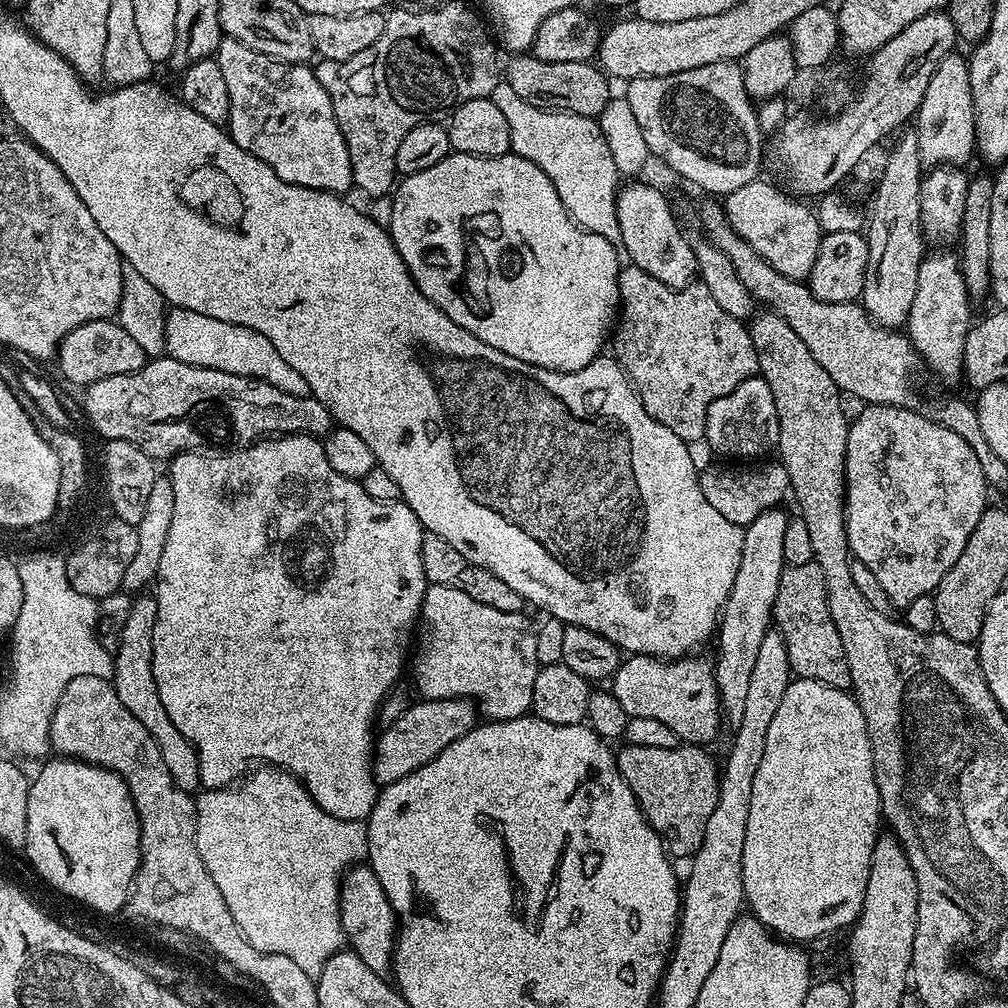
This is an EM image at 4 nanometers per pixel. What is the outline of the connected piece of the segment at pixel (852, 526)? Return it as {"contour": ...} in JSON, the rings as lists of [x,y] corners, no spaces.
{"contour":[[[869,404],[861,409],[856,420],[854,416],[854,419],[849,423],[848,437],[846,438],[844,517],[846,518],[848,550],[855,559],[864,563],[876,575],[878,582],[882,582],[882,590],[886,590],[888,601],[897,609],[905,610],[916,598],[933,595],[942,582],[946,570],[950,570],[950,566],[954,566],[954,562],[958,562],[962,550],[966,550],[966,542],[970,542],[970,534],[974,534],[974,526],[978,526],[984,509],[989,507],[990,489],[982,474],[982,462],[978,462],[978,454],[974,454],[974,450],[970,450],[970,445],[964,439],[958,438],[958,434],[954,434],[954,430],[946,430],[946,426],[926,418],[914,408]]]}

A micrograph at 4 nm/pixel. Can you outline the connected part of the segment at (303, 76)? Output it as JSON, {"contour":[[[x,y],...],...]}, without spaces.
{"contour":[[[229,36],[221,39],[214,59],[222,66],[226,90],[230,90],[226,131],[242,150],[262,158],[282,182],[337,194],[353,187],[350,154],[334,118],[330,94],[322,90],[322,82],[308,64],[281,64]]]}

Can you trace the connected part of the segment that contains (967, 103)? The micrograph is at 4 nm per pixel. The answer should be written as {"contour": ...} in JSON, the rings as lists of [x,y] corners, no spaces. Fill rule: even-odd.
{"contour":[[[953,54],[938,62],[930,86],[926,86],[926,98],[914,117],[914,131],[918,138],[921,161],[928,166],[964,166],[976,152],[976,127],[974,106],[970,94],[968,60]]]}

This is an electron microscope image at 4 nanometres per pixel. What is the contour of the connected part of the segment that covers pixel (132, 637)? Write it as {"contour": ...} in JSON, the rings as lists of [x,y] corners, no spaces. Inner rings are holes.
{"contour":[[[140,594],[133,599],[130,615],[126,618],[126,626],[122,626],[110,679],[116,687],[122,706],[126,706],[126,710],[130,710],[130,714],[134,714],[134,718],[138,718],[138,722],[142,722],[142,726],[150,730],[150,738],[158,742],[158,750],[162,750],[162,759],[166,761],[166,770],[170,770],[170,778],[174,778],[174,782],[182,791],[192,794],[201,787],[198,754],[191,742],[178,731],[178,726],[170,722],[170,714],[166,714],[166,706],[162,706],[162,698],[158,698],[158,686],[154,682],[152,655],[154,622],[157,618],[158,606],[155,595]]]}

